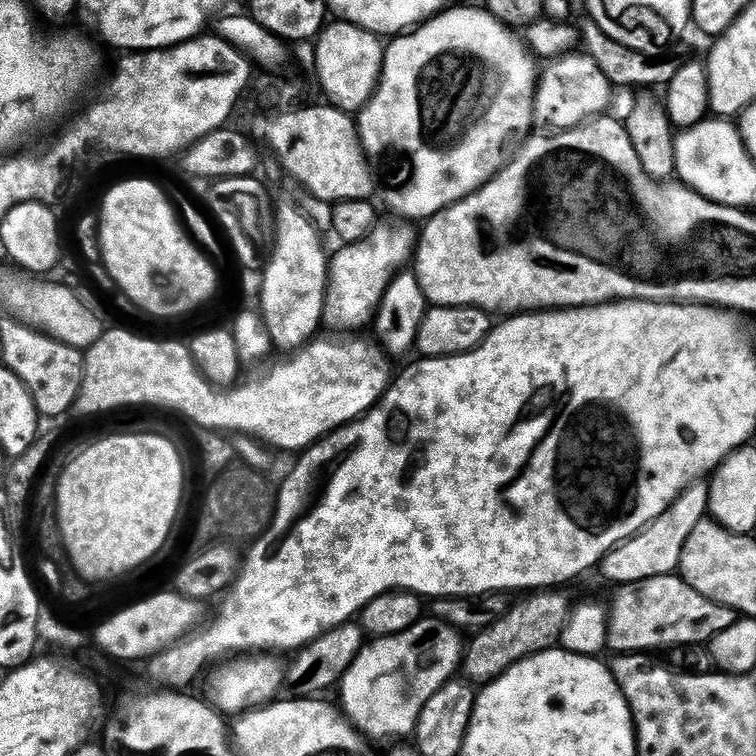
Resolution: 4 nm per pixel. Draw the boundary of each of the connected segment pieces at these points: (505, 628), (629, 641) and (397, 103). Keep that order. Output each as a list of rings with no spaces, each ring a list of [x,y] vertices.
[[[540,590],[520,605],[509,607],[508,613],[498,618],[488,628],[481,628],[471,641],[467,641],[462,661],[462,676],[465,681],[483,686],[497,680],[510,666],[522,662],[539,652],[548,652],[560,644],[560,635],[568,621],[570,603],[556,595],[555,591]]]
[[[679,574],[670,576],[659,576],[658,578],[646,578],[637,584],[622,584],[615,589],[616,592],[612,596],[612,605],[607,605],[608,614],[608,648],[616,651],[616,654],[628,654],[624,652],[652,652],[655,648],[665,648],[671,650],[681,646],[704,646],[714,639],[718,634],[722,634],[722,630],[730,630],[730,626],[734,626],[738,619],[738,614],[733,608],[722,606],[718,602],[710,602],[710,598],[702,598],[702,594],[698,594],[698,590],[694,590],[694,586],[690,586],[684,581],[684,577]]]
[[[452,8],[435,15],[431,20],[425,20],[415,30],[400,34],[396,40],[384,49],[384,71],[380,73],[380,85],[372,96],[372,101],[358,113],[360,140],[367,153],[369,161],[389,164],[392,167],[392,185],[385,190],[384,196],[388,204],[396,212],[401,212],[403,219],[408,222],[427,221],[444,208],[465,200],[471,192],[476,192],[481,186],[494,179],[508,165],[509,160],[516,155],[525,140],[529,139],[535,123],[535,98],[538,83],[538,68],[536,58],[528,44],[507,24],[492,15],[491,12],[480,8]]]

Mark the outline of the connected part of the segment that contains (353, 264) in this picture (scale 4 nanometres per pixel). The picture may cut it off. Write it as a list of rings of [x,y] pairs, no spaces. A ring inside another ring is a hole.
[[[399,222],[391,228],[377,223],[360,241],[340,246],[328,265],[328,289],[324,295],[323,327],[336,332],[356,332],[373,323],[382,298],[392,284],[393,277],[413,259],[418,232],[411,223]]]

